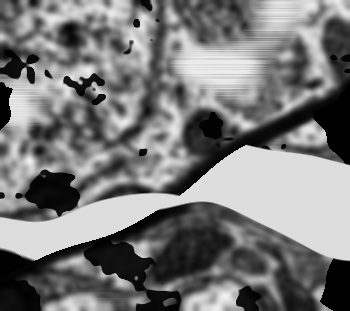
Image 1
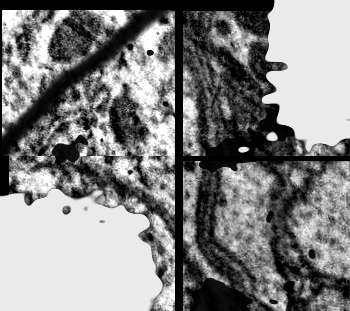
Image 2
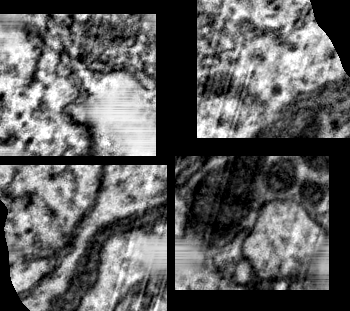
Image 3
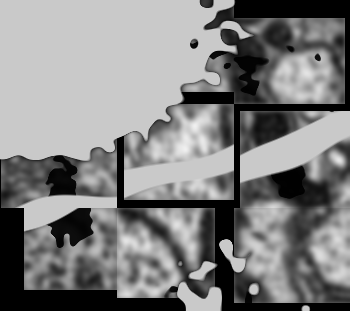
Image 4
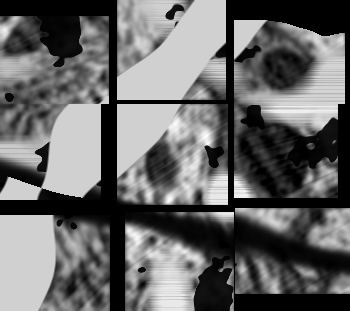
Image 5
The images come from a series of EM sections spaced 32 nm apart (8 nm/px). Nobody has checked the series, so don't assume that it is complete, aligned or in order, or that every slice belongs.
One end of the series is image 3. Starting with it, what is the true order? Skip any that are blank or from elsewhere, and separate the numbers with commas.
3, 4, 2, 5, 1

